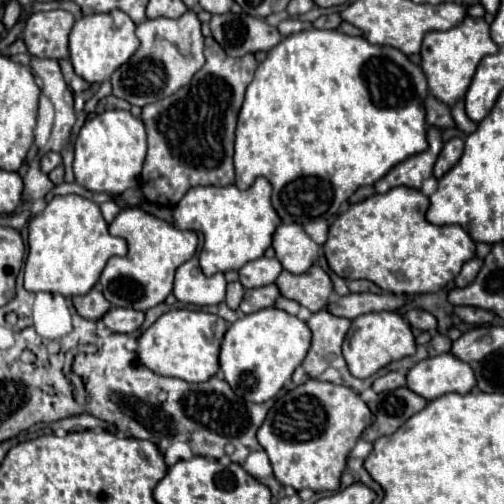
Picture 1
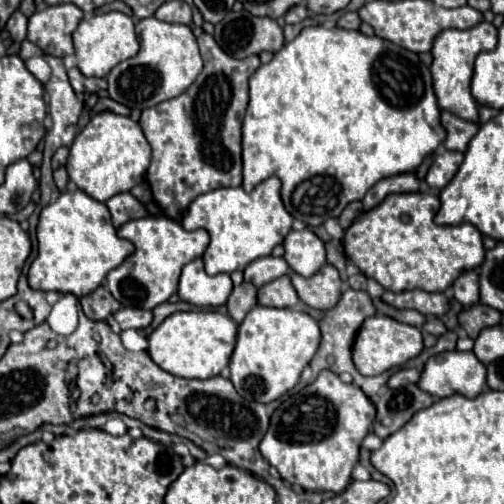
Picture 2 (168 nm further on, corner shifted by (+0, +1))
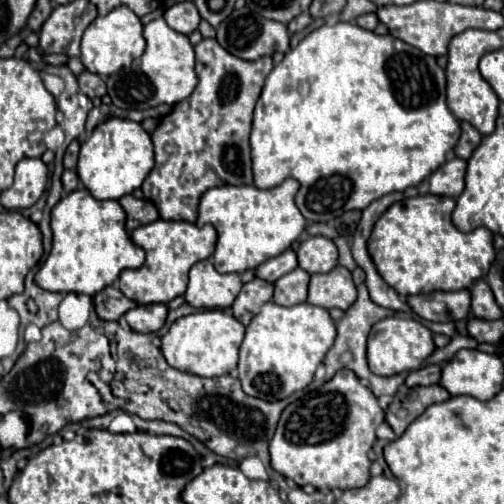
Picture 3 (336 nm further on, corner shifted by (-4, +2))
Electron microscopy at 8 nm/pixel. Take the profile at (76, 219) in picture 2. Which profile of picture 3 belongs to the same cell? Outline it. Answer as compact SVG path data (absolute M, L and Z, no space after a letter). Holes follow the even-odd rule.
M84 188L74 190L52 208L50 228L52 250L34 276L44 290L94 296L100 288L114 284L124 268L140 268L144 264L144 250L130 240L124 228L124 210L116 200L96 200Z

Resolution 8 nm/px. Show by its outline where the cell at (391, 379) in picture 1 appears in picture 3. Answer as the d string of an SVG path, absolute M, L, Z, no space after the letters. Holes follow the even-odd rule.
M428 364L424 368L418 368L418 370L412 370L408 376L406 376L406 386L430 386L430 384L438 384L440 380L440 366L434 366L434 364Z

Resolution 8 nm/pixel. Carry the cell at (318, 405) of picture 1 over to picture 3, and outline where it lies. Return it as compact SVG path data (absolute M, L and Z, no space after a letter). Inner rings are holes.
M338 370L332 380L284 408L270 442L270 464L298 486L310 484L318 490L360 488L370 480L368 452L376 442L374 432L382 422L384 412L374 394L358 382L352 370Z

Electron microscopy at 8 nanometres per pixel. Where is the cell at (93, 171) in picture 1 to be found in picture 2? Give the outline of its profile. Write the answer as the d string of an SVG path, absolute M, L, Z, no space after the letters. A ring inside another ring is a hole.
M110 111L98 113L90 123L76 135L70 157L68 157L68 175L70 181L78 185L96 201L108 201L110 197L130 191L144 181L146 169L150 165L150 145L136 121L124 115Z

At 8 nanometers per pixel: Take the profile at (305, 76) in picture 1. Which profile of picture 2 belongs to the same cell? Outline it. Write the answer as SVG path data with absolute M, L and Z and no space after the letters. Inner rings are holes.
M306 27L300 35L286 43L270 63L260 65L258 71L250 77L250 103L242 123L242 159L244 159L244 183L242 189L250 193L260 181L276 175L282 181L282 201L288 213L294 219L304 221L308 227L318 227L330 217L338 217L344 207L352 201L362 201L364 193L376 185L380 179L412 173L424 161L424 157L432 155L436 147L444 143L444 129L440 129L440 107L436 103L436 93L432 89L430 69L420 61L420 57L412 51L406 51L382 37L368 37L360 31L348 31L342 27L326 29L326 27Z

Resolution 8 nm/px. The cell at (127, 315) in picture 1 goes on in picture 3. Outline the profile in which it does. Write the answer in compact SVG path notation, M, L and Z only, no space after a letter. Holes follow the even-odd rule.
M146 304L146 306L136 306L134 310L128 310L124 318L132 330L146 334L146 332L158 332L164 326L166 312L168 308L164 304Z

